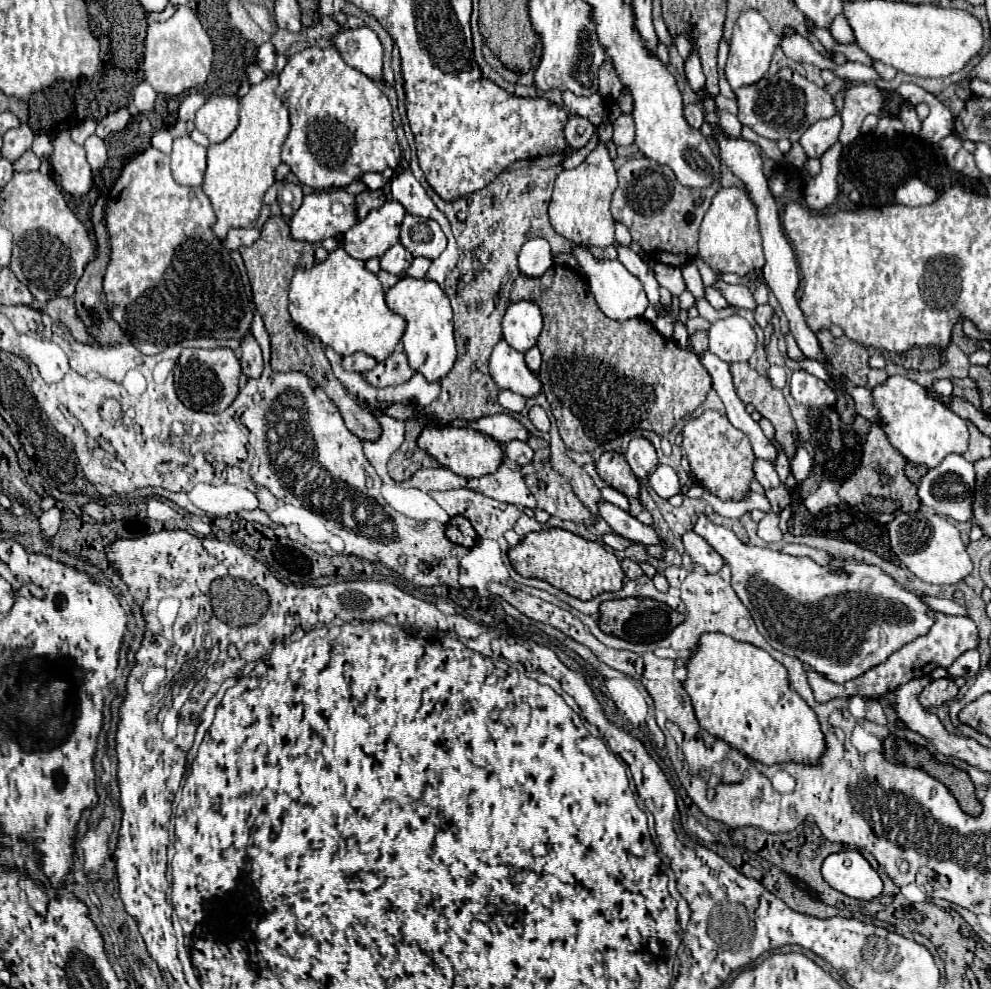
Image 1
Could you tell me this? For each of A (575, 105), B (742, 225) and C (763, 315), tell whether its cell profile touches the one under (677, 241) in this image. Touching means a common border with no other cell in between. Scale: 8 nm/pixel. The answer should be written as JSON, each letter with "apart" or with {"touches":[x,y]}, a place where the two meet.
{"A":"apart","B":{"touches":[702,220]},"C":"apart"}

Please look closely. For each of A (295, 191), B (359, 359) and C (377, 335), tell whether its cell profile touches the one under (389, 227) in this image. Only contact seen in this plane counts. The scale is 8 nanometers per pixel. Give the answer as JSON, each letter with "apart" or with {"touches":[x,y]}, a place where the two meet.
{"A":"apart","B":"apart","C":{"touches":[347,254]}}

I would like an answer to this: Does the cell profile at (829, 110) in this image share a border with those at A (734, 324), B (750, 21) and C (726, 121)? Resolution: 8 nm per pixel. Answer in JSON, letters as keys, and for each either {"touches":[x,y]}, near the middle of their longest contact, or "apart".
{"A":"apart","B":{"touches":[750,84]},"C":{"touches":[739,120]}}

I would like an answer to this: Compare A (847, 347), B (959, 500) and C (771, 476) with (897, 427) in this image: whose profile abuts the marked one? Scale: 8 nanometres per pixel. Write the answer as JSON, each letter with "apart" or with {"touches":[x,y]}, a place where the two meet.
{"A":{"touches":[880,384]},"B":{"touches":[944,458]},"C":"apart"}

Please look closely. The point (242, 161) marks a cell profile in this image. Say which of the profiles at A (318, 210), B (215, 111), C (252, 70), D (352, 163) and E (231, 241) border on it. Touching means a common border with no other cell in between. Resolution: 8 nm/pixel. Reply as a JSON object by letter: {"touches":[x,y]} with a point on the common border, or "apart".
{"A":"apart","B":{"touches":[235,127]},"C":{"touches":[260,82]},"D":{"touches":[288,116]},"E":{"touches":[236,227]}}

